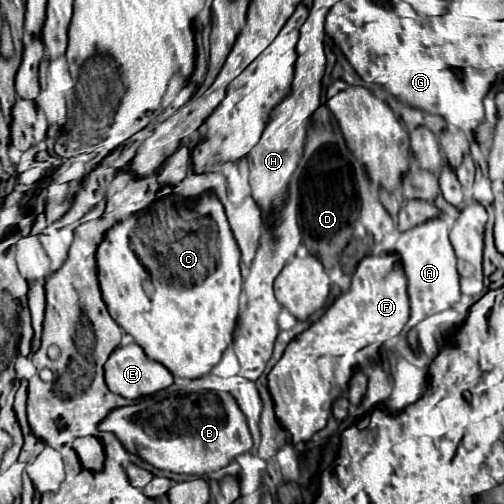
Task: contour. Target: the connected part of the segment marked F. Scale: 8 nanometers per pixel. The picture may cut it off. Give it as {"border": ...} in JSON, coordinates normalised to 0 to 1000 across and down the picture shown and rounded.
{"border":[[[786,500],[722,508],[698,544],[690,579],[671,587],[631,639],[623,639],[611,655],[591,663],[571,683],[563,706],[532,742],[532,770],[552,810],[552,833],[560,833],[560,845],[575,857],[575,869],[583,881],[615,873],[619,861],[627,861],[631,853],[647,845],[659,798],[687,778],[702,726],[714,726],[722,714],[746,714],[750,690],[778,667],[790,667],[798,651],[806,647],[810,631],[813,631],[810,571],[806,571],[806,544],[802,544],[794,508]]]}

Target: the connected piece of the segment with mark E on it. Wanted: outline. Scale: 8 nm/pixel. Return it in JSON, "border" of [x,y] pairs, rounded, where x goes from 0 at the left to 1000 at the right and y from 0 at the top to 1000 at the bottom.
{"border":[[[262,679],[234,687],[206,722],[210,766],[254,794],[306,782],[341,762],[341,742],[313,718],[298,714],[286,694]]]}

